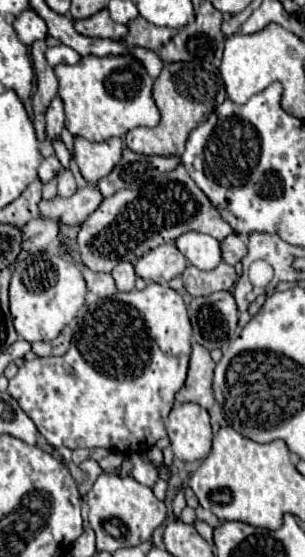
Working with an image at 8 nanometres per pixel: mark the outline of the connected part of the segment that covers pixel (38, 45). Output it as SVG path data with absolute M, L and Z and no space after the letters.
M36 41L36 43L32 43L30 49L32 49L30 53L32 53L32 63L34 63L36 83L38 83L38 91L34 95L34 127L36 127L38 141L44 141L46 139L44 113L46 113L46 107L50 105L50 101L58 93L58 79L54 75L54 69L46 63L46 57L44 57L46 43Z

